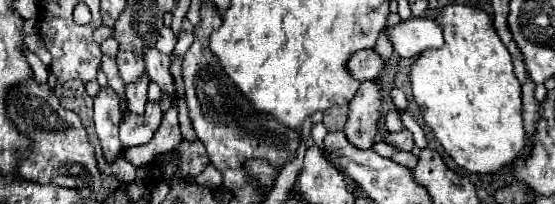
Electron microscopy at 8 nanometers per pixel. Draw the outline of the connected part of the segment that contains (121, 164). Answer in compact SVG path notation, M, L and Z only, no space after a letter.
M100 148L100 152L96 150L96 156L98 156L98 168L100 168L102 172L114 174L114 176L122 178L122 182L126 182L126 184L134 182L134 172L136 172L136 168L134 168L126 158L118 158L118 160L114 160L114 164L106 164L106 160L102 160L102 148Z

